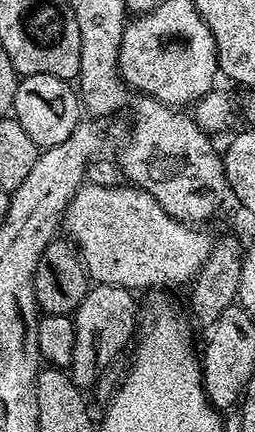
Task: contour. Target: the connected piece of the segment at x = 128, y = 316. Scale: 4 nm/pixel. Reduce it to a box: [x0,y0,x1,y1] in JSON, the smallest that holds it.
[67,284,139,391]

